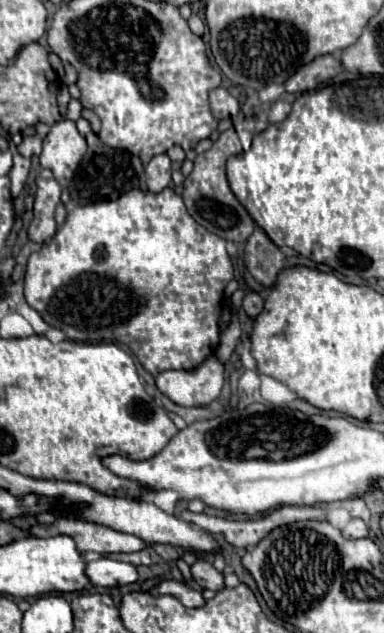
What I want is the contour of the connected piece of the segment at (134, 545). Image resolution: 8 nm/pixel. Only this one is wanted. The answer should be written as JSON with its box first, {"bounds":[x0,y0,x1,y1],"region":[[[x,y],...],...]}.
{"bounds":[28,517,144,555],"region":[[[60,517],[50,525],[32,525],[28,529],[34,537],[54,537],[54,535],[68,535],[76,541],[80,553],[96,551],[100,555],[108,553],[132,553],[144,549],[144,541],[136,535],[114,531],[106,525],[96,525],[88,521]]]}

